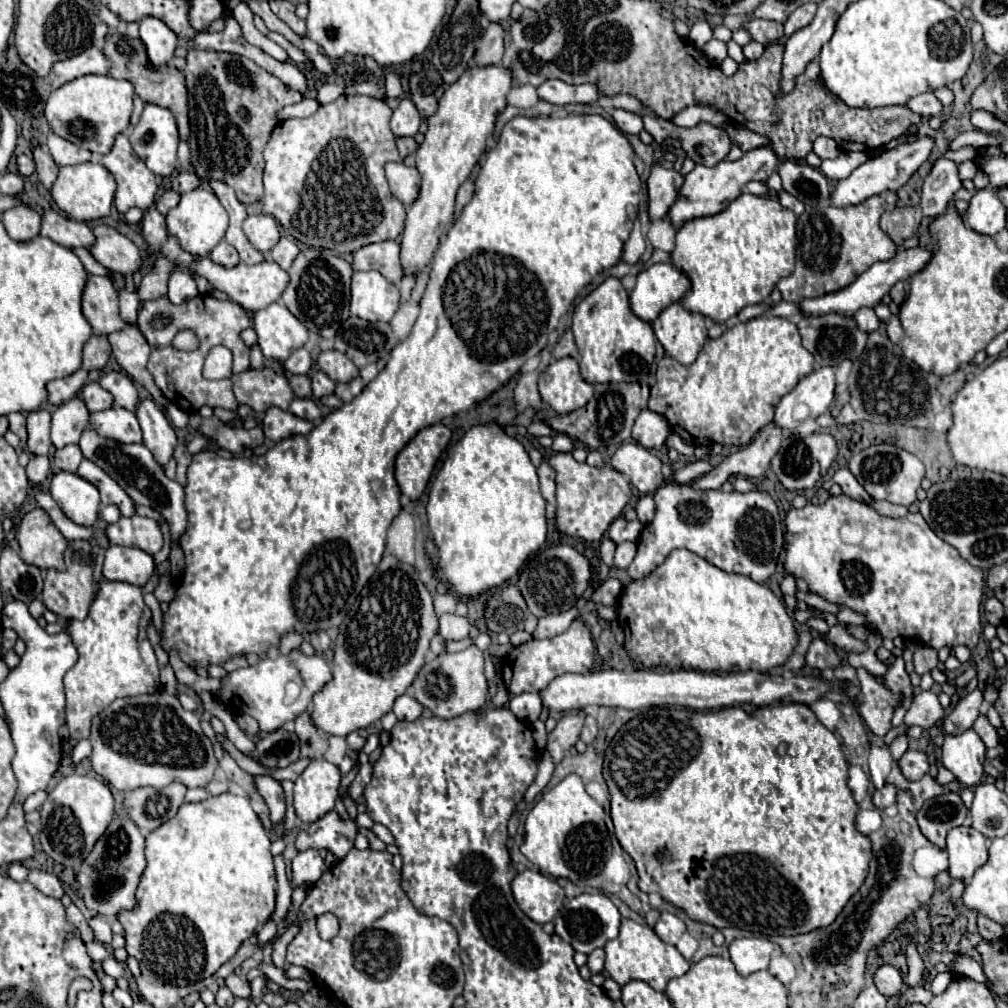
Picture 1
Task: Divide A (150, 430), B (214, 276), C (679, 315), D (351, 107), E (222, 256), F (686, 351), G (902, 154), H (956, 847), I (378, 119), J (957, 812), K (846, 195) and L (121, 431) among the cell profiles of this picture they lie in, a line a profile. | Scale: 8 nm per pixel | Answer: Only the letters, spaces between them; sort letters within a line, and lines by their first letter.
A
B
C F
D I
E
G K
H
J
L

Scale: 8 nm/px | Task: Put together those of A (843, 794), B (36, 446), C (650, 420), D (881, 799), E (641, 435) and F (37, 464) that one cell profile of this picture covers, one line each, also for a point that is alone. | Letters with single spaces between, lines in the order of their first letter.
A
B
C E
D
F

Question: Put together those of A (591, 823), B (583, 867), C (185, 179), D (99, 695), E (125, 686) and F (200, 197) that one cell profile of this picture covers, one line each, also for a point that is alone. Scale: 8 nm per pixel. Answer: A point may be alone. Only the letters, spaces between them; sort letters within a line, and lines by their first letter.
A B
C
D E
F

